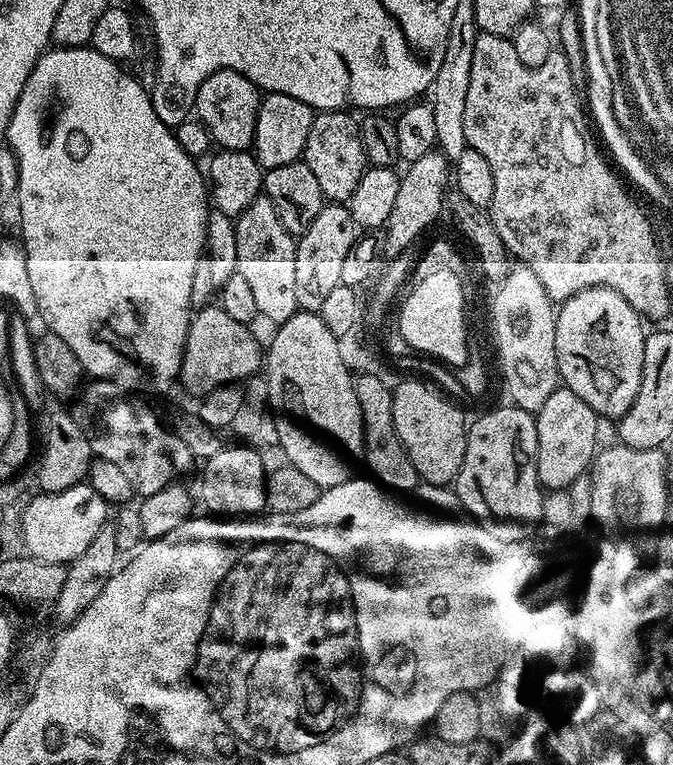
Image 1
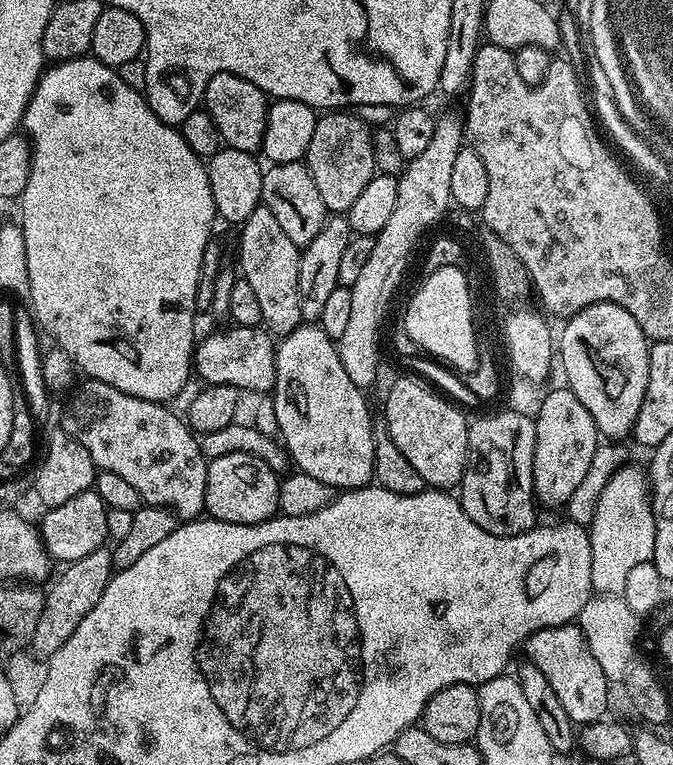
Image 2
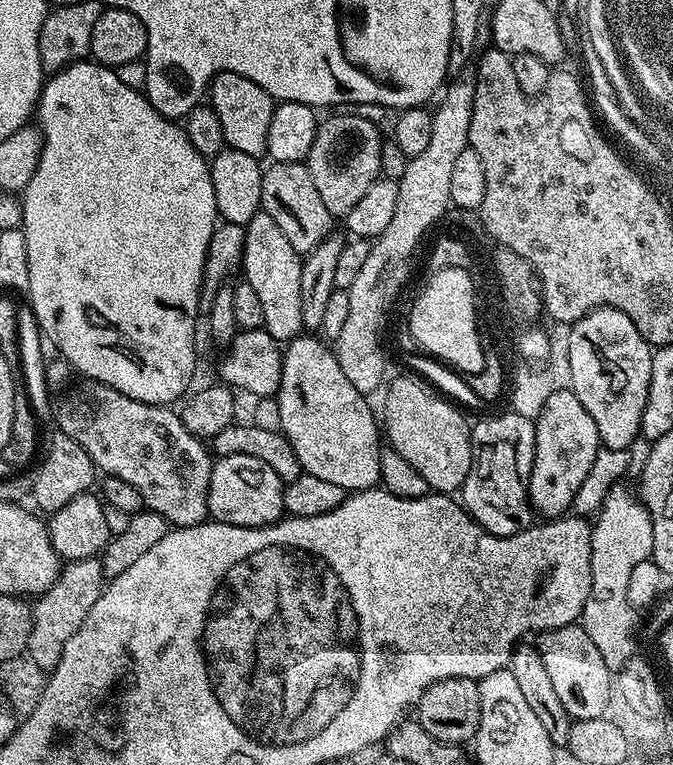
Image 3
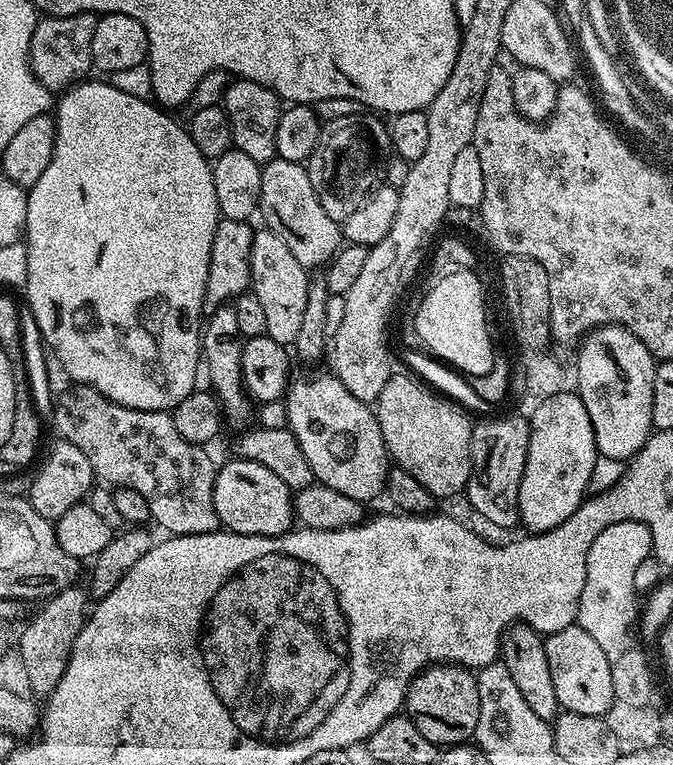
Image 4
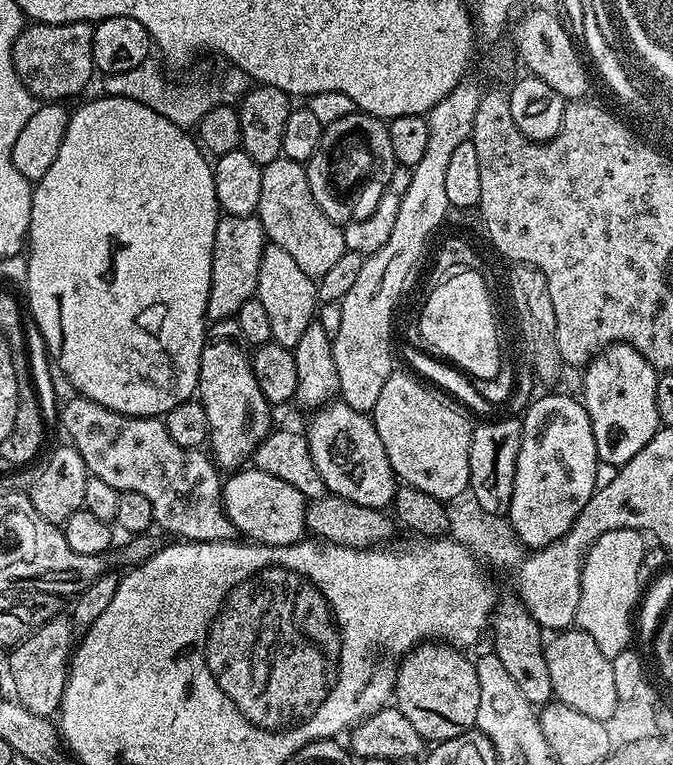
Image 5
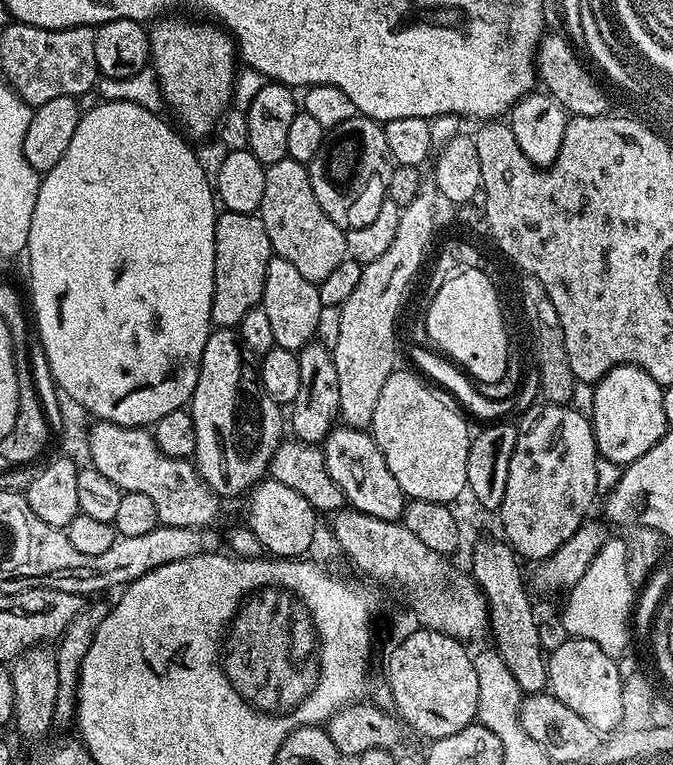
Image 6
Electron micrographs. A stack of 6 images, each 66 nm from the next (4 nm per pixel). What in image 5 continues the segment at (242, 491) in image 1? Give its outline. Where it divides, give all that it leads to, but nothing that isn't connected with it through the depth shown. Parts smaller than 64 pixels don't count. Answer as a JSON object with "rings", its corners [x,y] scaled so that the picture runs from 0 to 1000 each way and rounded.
{"rings":[[[364,609],[340,622],[345,624],[331,629],[330,647],[333,665],[352,697],[363,699],[364,695],[370,707],[401,714],[431,714],[453,705],[458,659],[437,635],[379,609]]]}

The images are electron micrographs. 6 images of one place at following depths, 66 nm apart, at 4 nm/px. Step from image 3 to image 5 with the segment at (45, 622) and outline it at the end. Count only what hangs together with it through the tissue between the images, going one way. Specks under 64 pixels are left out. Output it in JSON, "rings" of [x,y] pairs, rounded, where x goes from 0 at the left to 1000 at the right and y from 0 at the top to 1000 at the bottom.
{"rings":[[[88,805],[65,814],[16,851],[21,854],[21,884],[30,902],[28,919],[59,937],[79,937],[89,925],[97,892],[101,889],[104,859],[110,844],[108,817],[103,809]]]}

